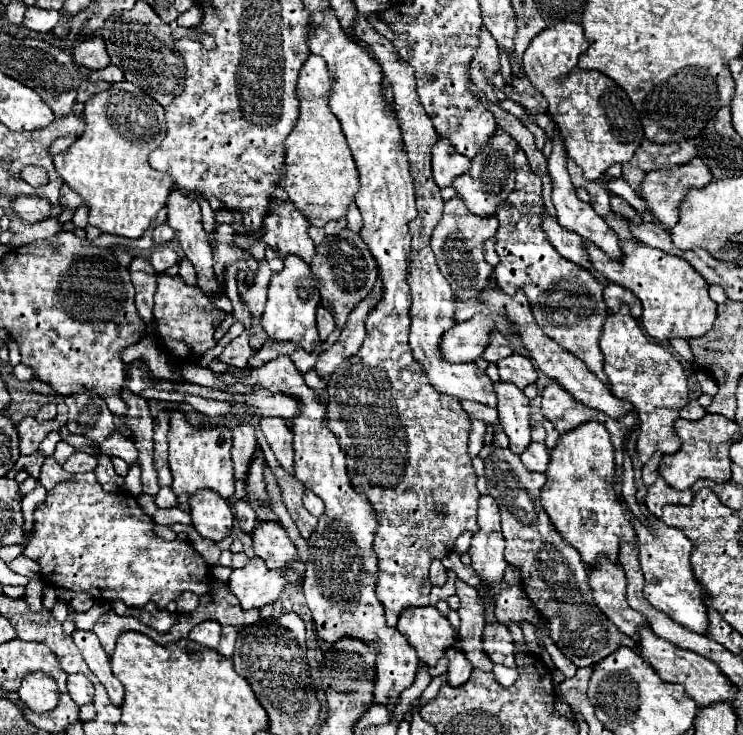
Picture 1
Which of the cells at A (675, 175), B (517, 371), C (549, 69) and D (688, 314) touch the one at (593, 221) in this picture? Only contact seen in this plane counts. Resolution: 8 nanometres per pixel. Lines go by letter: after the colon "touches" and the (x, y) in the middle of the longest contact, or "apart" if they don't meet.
A: apart
B: apart
C: touches (564, 141)
D: touches (605, 251)

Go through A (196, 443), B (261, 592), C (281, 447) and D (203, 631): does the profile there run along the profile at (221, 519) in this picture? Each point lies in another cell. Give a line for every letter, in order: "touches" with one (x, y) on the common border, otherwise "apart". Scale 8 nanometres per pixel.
A: touches (213, 490)
B: apart
C: apart
D: apart

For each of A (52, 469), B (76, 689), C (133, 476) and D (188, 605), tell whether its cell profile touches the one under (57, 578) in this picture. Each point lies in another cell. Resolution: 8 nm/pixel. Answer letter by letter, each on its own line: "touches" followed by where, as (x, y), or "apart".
A: touches (60, 482)
B: apart
C: touches (129, 493)
D: touches (187, 591)

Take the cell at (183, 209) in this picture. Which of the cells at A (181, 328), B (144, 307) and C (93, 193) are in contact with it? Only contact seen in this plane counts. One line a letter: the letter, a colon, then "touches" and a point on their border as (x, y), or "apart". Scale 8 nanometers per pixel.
A: touches (203, 291)
B: apart
C: touches (168, 196)

